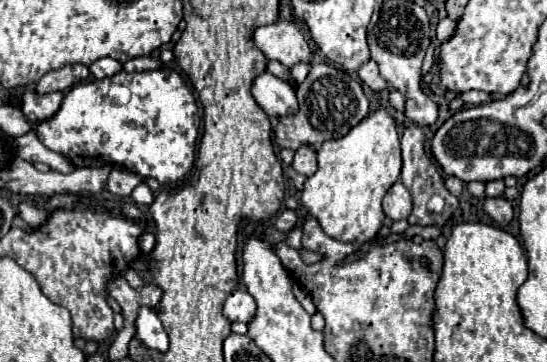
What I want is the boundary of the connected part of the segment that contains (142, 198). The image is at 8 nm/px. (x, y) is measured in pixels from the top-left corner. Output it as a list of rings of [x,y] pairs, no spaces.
[[[139,184],[135,188],[135,192],[131,194],[131,200],[137,204],[137,206],[149,206],[153,202],[153,192],[149,190],[147,184]]]

